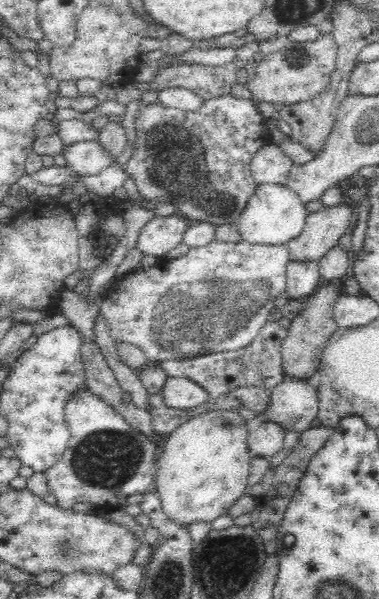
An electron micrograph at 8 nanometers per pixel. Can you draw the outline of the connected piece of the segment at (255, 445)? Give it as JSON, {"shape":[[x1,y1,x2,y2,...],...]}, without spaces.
{"shape":[[268,420,250,424,249,428,247,443,252,457,270,457,282,449,286,431,281,424]]}

